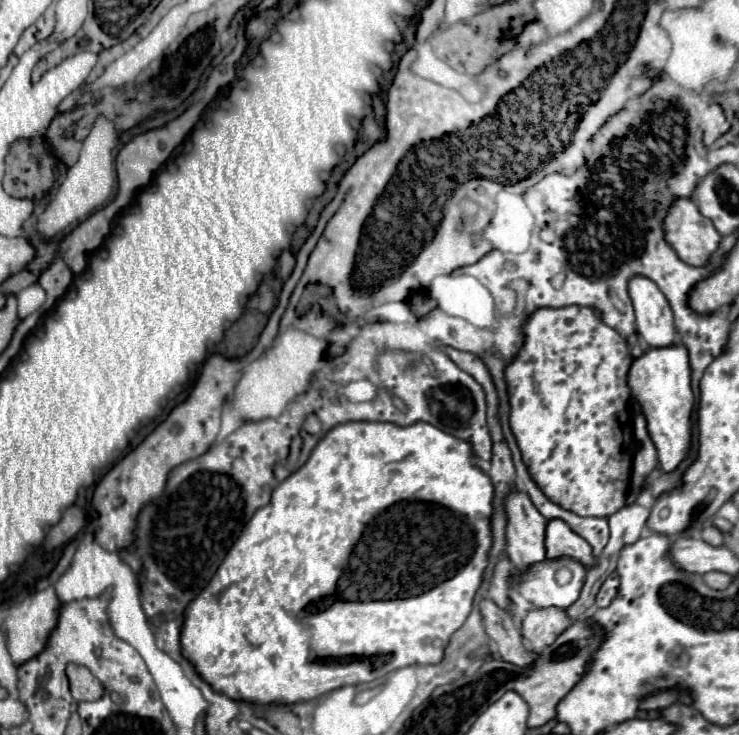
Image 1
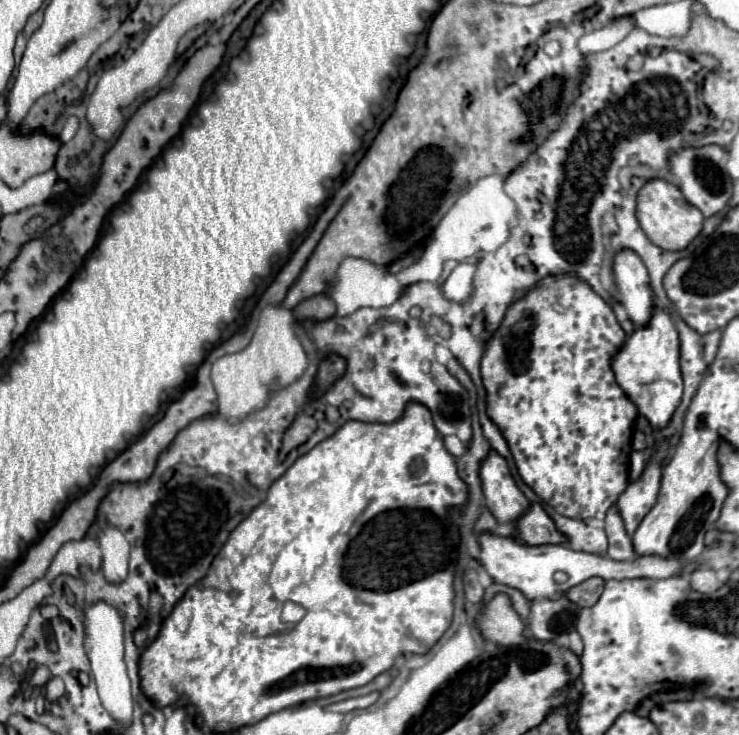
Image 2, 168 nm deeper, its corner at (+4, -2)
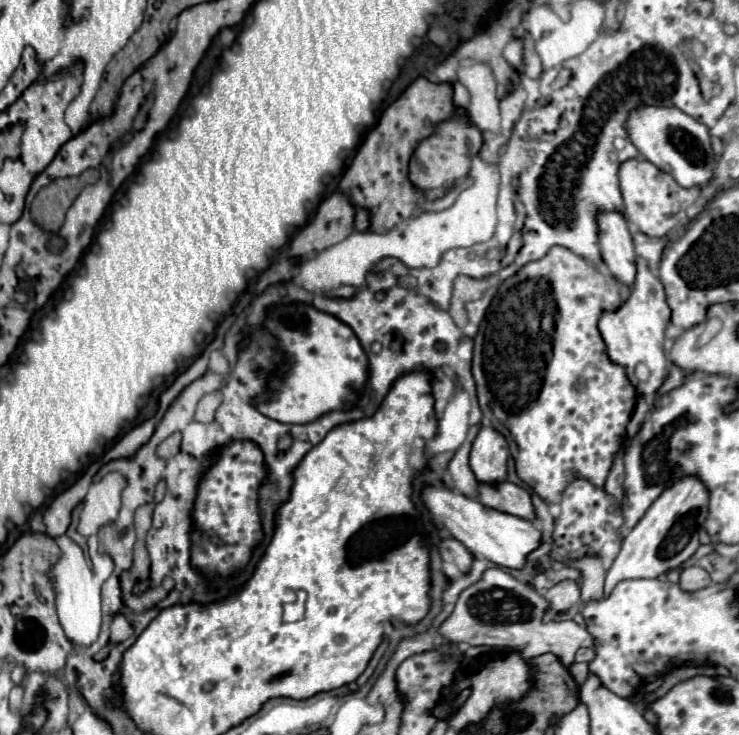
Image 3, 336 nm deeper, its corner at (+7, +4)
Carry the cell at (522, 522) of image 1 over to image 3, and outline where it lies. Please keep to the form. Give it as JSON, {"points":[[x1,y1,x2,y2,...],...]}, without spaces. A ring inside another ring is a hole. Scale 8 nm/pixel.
{"points":[[482,426,470,452,470,468,480,484,500,484,508,480,506,474,508,448,504,436,492,426]]}

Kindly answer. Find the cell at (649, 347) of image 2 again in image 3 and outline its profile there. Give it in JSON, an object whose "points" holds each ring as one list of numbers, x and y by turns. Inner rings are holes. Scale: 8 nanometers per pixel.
{"points":[[638,258,638,274,630,298,616,312,604,312,598,328,606,342,608,358,626,370,628,380,640,396,656,394,668,378,668,362,664,354,664,336,668,324,670,308,664,298,664,286,654,276,648,262]]}

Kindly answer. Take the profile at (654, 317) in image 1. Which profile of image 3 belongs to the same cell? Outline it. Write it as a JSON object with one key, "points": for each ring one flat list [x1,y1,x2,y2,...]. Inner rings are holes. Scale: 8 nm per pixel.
{"points":[[606,212,598,216,598,228,604,264,620,284,632,288,636,278,636,252,628,222,618,212]]}

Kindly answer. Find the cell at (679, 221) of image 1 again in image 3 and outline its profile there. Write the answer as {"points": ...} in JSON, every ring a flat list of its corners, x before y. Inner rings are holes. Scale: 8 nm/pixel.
{"points":[[628,160,620,166,620,190,626,206,626,216,632,226,638,226,640,232,646,236,662,238,672,228,676,228,680,222,686,220,686,210,698,200,700,190,698,188,680,188,672,176,666,172,660,172,654,164,648,160]]}

